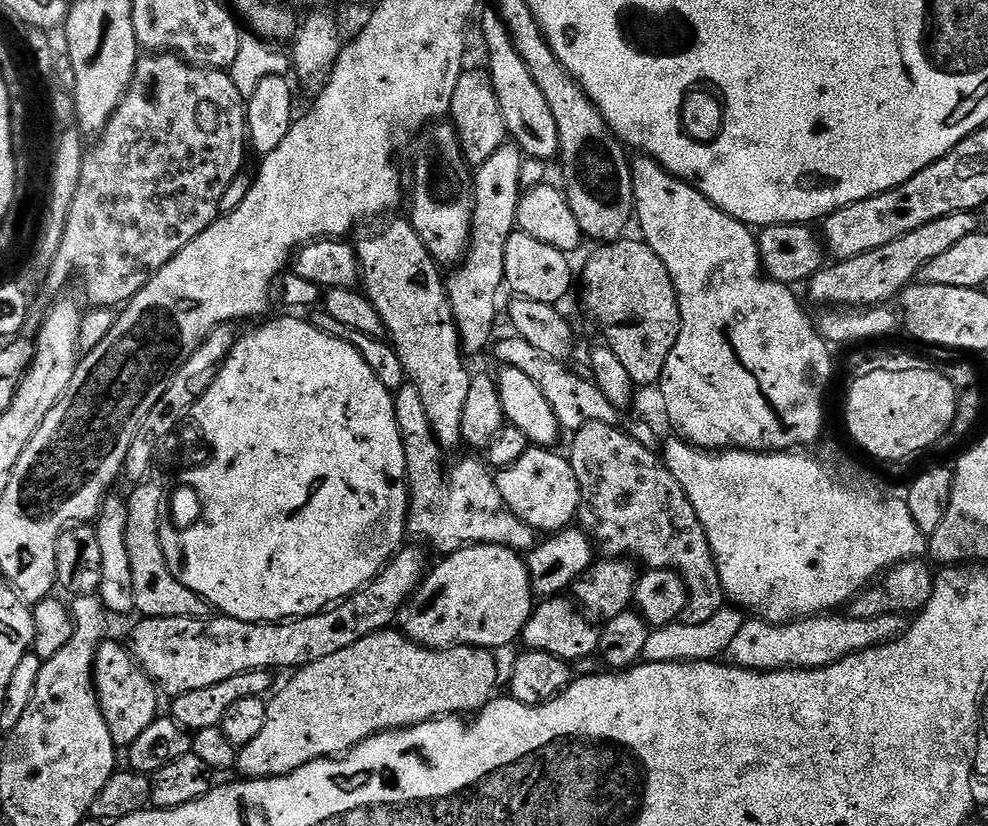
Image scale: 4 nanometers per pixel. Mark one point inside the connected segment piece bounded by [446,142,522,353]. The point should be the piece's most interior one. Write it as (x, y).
(471, 291)

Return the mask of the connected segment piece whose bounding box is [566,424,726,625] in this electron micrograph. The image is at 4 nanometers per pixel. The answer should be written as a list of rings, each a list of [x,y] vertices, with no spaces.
[[[588,424],[576,430],[571,438],[572,449],[566,452],[566,459],[578,482],[579,527],[587,532],[589,540],[599,551],[600,548],[604,551],[601,553],[605,557],[627,558],[632,562],[641,560],[645,569],[666,568],[669,572],[676,572],[689,593],[681,621],[688,625],[701,625],[702,622],[709,621],[724,606],[726,600],[721,579],[718,578],[718,570],[706,534],[698,522],[698,514],[694,506],[690,506],[686,494],[678,486],[670,470],[664,467],[661,457],[628,436],[620,426]]]

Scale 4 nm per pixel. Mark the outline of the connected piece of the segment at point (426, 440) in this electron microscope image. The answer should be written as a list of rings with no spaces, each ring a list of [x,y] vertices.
[[[405,386],[395,393],[394,399],[396,421],[400,427],[408,463],[410,503],[407,531],[411,535],[413,532],[418,539],[425,540],[420,541],[425,545],[437,544],[440,548],[446,548],[445,550],[451,549],[455,544],[501,544],[516,553],[524,554],[537,547],[537,533],[504,507],[493,473],[483,459],[458,461],[448,472],[448,484],[444,481],[444,468],[440,465],[442,449],[432,433],[425,411],[421,408],[416,388]]]

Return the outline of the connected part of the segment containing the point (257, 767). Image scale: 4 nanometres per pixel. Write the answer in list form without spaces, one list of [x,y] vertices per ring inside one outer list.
[[[400,630],[392,631],[371,632],[354,642],[354,646],[346,646],[346,650],[330,654],[330,658],[318,658],[318,662],[295,669],[289,675],[292,677],[285,682],[284,689],[267,701],[266,722],[262,731],[255,736],[254,742],[237,751],[235,771],[250,780],[285,776],[315,760],[339,758],[363,740],[381,732],[412,728],[428,720],[464,718],[479,713],[493,699],[492,687],[498,683],[498,677],[489,649],[455,646],[433,650],[412,643]]]

